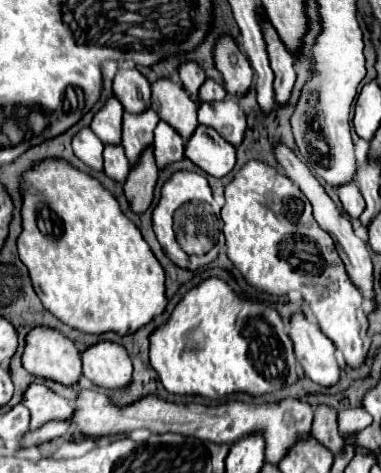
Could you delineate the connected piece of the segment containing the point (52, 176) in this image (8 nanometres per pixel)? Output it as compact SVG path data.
M53 159L53 161L43 161L39 163L37 167L33 167L31 171L27 171L23 175L23 185L21 185L21 191L23 191L23 231L17 239L17 249L19 249L19 259L25 263L25 267L29 269L29 277L33 281L33 287L43 303L43 307L53 313L59 321L63 321L65 325L77 329L77 331L83 331L83 333L89 333L89 335L103 335L103 333L117 333L117 335L127 335L127 333L135 333L139 331L141 327L149 325L155 317L163 315L165 307L167 307L167 297L165 297L165 271L163 267L159 265L159 261L155 259L153 251L149 249L149 245L145 243L145 239L141 237L141 231L121 213L119 209L119 203L115 201L115 197L93 177L77 171L75 167L71 167L67 161L59 161L59 159Z

